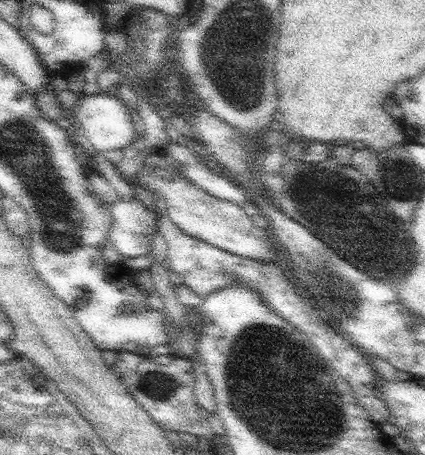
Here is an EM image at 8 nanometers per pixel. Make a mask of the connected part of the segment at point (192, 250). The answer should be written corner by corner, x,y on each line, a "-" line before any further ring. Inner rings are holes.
166,212
159,215
157,228
168,243
167,265
176,273
176,280
178,276
178,280
182,284
202,299
228,287
238,285
250,287
252,291
256,291
262,297
272,311
276,311
280,317
284,318
284,321
290,322
292,327
296,327
308,337
308,340
318,348
318,352
324,356
324,360
328,360
330,366
340,374
341,378
344,378
345,382
348,382
354,396
358,398
360,404
378,426
386,420
392,419
386,401
378,396
378,376
376,376
372,364
368,364
368,360
362,356
362,352
348,342
350,339
346,334
344,336
338,334
328,322
324,322
324,318
312,306
312,300
306,300
304,296
300,296
294,290
294,282
286,276
282,266
278,266
274,262
264,263
238,256
221,250
220,247
212,246
208,242
202,242
199,238
178,229

